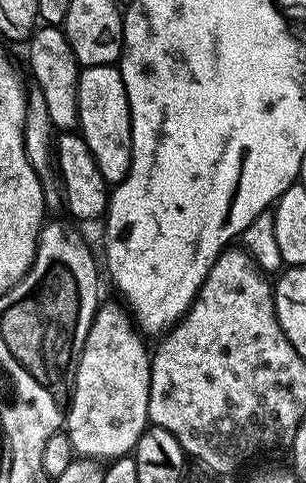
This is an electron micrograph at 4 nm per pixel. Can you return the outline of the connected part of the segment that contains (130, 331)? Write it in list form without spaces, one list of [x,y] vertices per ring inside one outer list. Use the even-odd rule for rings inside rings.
[[[116,303],[97,306],[78,357],[66,412],[66,430],[73,452],[95,461],[123,459],[135,452],[136,442],[150,426],[150,349],[140,341],[142,337],[132,317]]]

